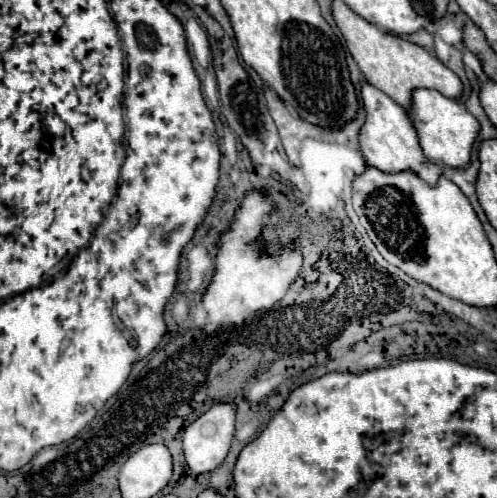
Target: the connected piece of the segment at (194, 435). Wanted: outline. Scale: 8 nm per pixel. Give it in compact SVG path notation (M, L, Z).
M220 403L184 431L184 457L194 473L208 473L226 459L234 435L234 417L236 407Z

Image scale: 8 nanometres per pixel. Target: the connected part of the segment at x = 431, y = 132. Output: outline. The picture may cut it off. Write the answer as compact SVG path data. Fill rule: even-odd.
M418 89L414 91L412 107L408 113L414 121L414 127L418 131L420 145L426 157L452 169L462 169L470 165L472 147L480 133L480 123L468 113L464 103L442 97L438 91L432 91L432 89Z

